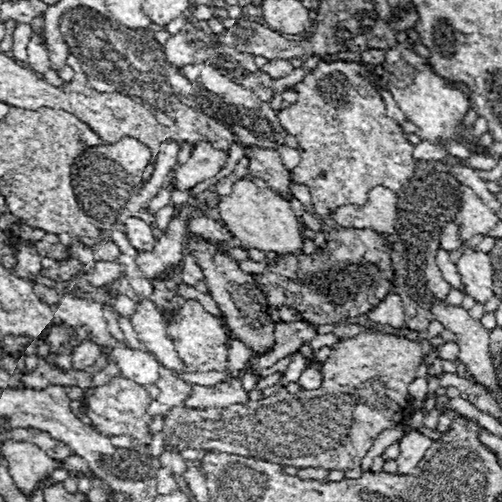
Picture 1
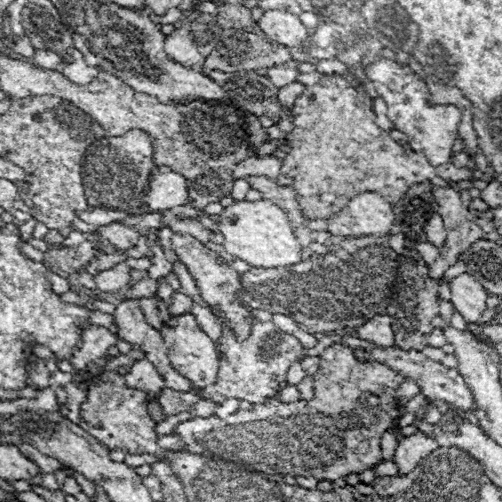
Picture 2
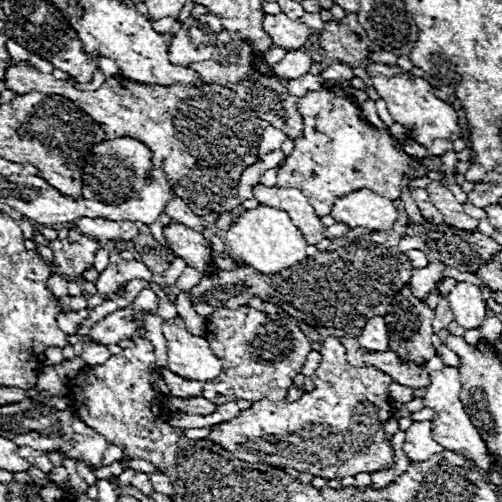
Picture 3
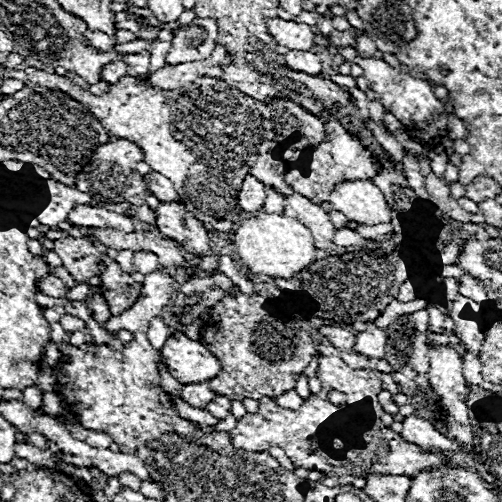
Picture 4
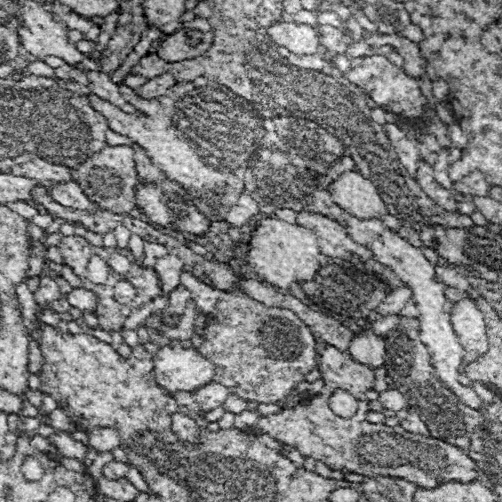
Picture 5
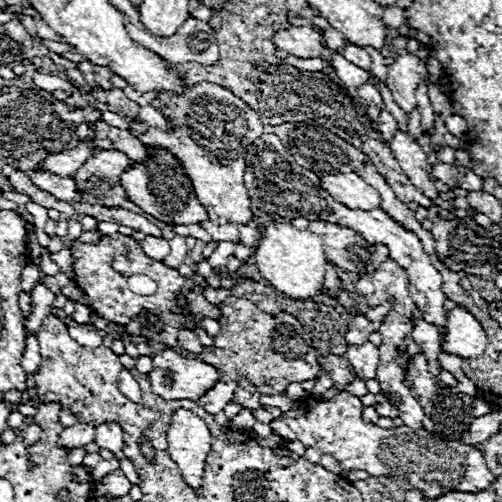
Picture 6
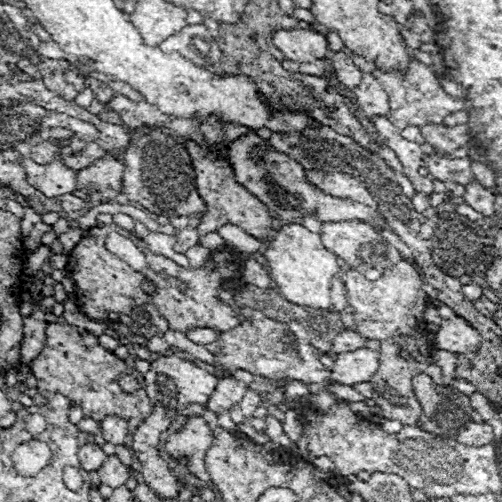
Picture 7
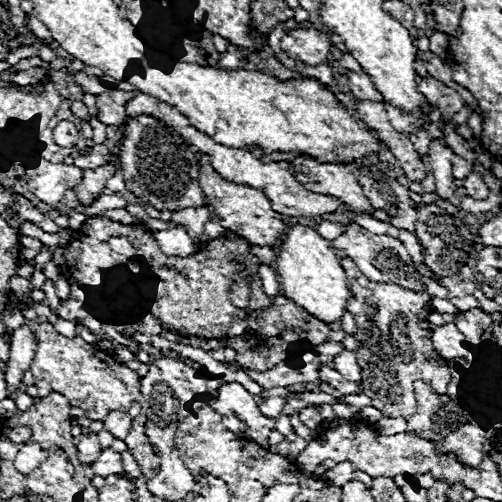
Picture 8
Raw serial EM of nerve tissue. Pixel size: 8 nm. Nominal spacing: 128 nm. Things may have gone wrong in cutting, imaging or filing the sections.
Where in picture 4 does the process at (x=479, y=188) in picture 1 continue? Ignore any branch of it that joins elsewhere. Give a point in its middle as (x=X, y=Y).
(x=413, y=101)

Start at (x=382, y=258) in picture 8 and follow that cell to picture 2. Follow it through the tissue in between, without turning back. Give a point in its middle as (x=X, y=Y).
(x=286, y=198)

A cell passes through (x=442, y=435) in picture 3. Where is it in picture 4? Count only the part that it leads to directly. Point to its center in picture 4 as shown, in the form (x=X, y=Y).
(x=446, y=377)

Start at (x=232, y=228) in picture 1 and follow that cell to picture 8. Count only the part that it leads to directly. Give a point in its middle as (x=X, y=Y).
(x=310, y=274)

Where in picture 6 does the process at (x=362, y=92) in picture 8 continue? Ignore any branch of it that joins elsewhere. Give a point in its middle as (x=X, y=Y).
(x=388, y=124)

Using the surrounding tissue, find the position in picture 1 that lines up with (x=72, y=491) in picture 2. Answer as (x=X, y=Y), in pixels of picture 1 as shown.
(x=78, y=479)

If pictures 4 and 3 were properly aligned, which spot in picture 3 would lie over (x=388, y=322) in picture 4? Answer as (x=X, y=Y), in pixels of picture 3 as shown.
(x=388, y=322)

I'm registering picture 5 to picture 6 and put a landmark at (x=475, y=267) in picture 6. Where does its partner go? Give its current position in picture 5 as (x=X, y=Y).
(x=475, y=267)

